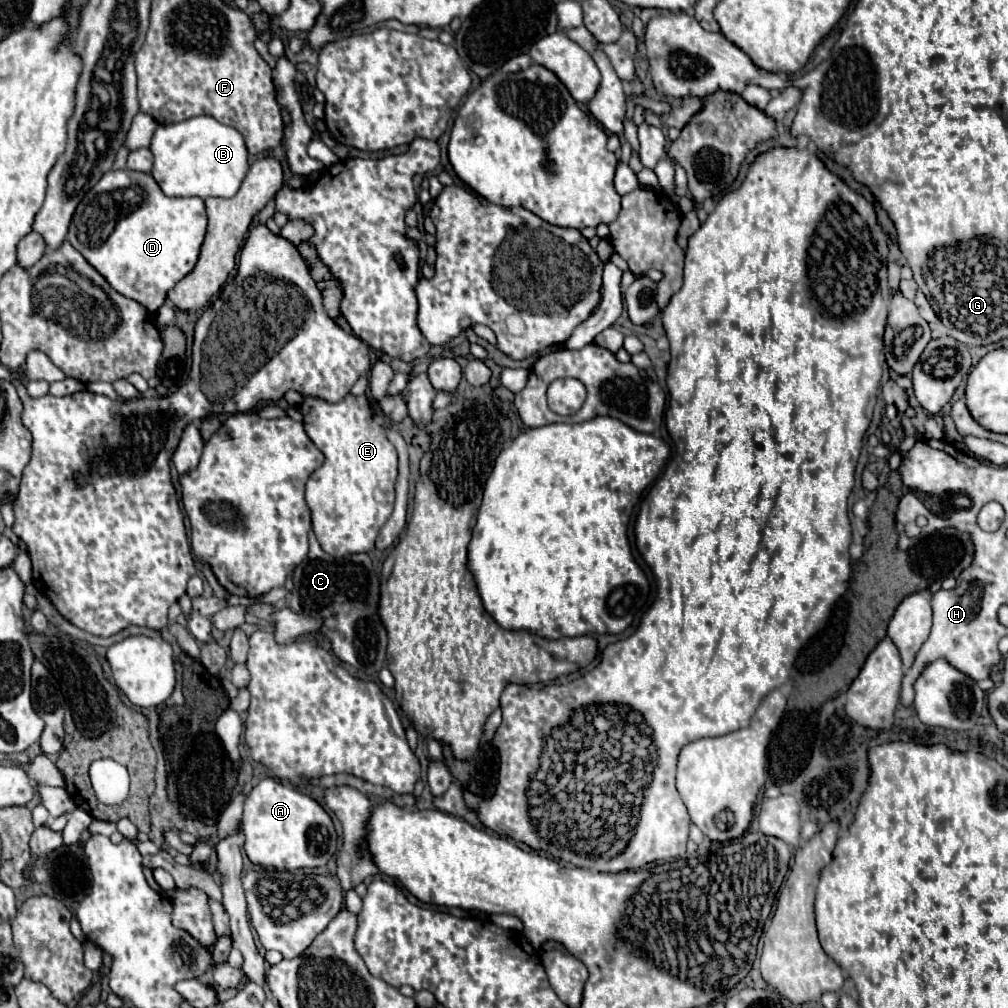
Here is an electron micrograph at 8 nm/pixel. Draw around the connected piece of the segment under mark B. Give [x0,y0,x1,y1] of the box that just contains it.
[149,117,249,197]

